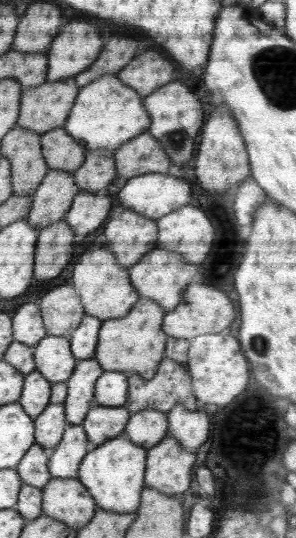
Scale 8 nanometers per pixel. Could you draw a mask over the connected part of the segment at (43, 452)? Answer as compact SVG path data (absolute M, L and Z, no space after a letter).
M34 443L16 468L23 484L43 489L43 486L52 478L48 463L53 451L54 447L46 448Z

